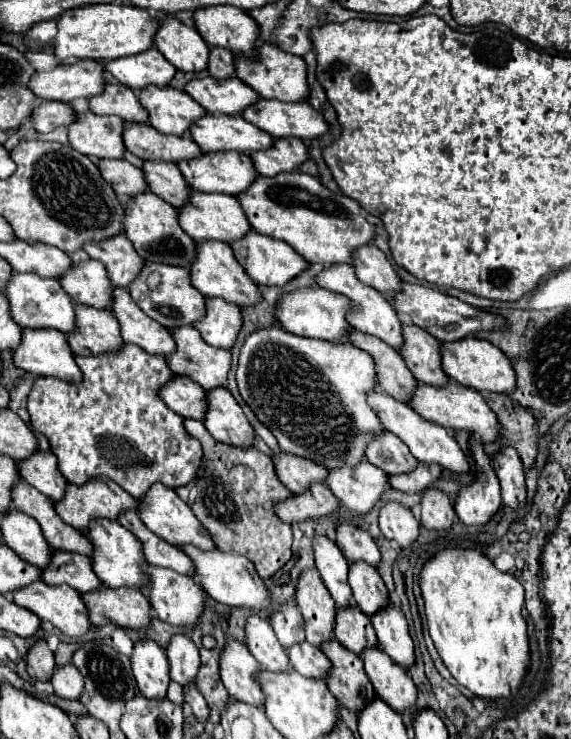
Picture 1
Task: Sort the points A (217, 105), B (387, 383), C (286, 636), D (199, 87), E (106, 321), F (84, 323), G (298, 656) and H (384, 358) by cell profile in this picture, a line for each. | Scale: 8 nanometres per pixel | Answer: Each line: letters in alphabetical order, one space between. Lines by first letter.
A D
B H
C
E F
G

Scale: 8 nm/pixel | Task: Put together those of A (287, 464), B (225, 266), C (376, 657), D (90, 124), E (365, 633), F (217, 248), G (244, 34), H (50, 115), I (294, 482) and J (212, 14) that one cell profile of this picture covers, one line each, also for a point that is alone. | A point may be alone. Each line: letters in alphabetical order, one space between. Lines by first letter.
A I
B F
C
D
E
G J
H

